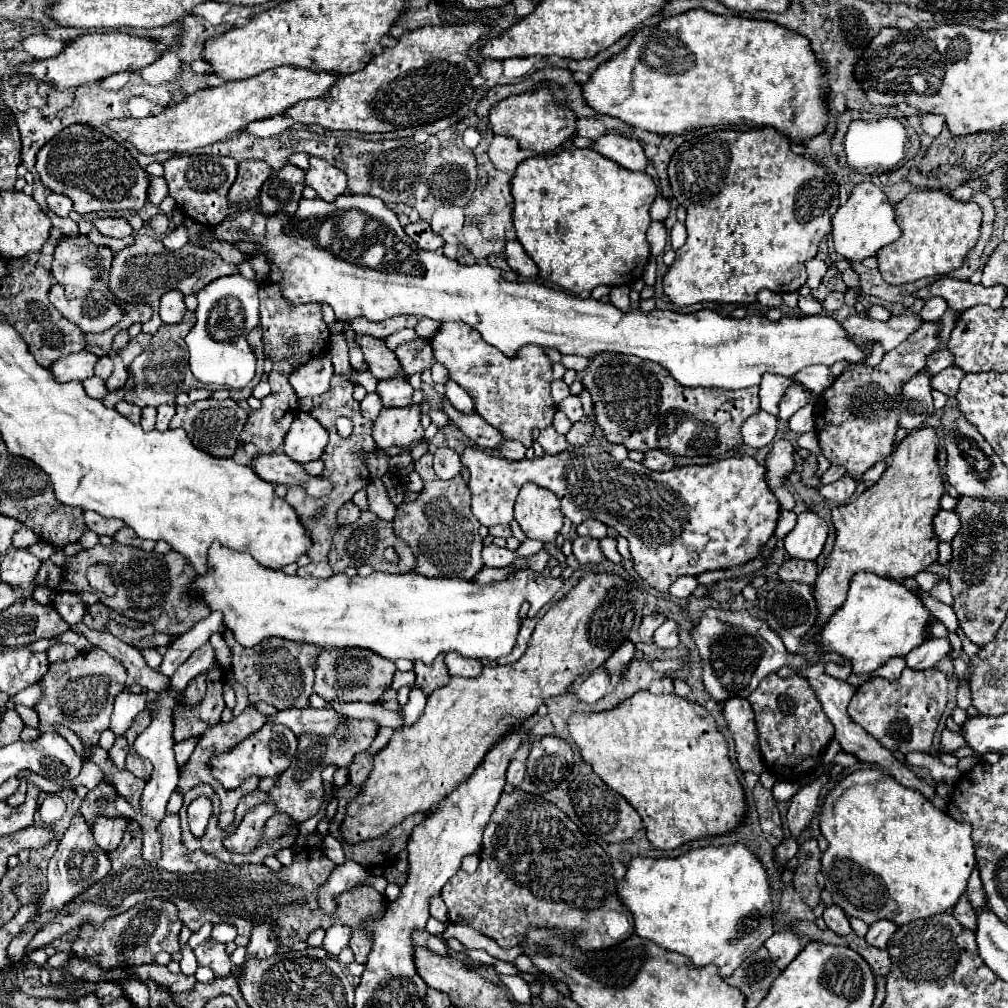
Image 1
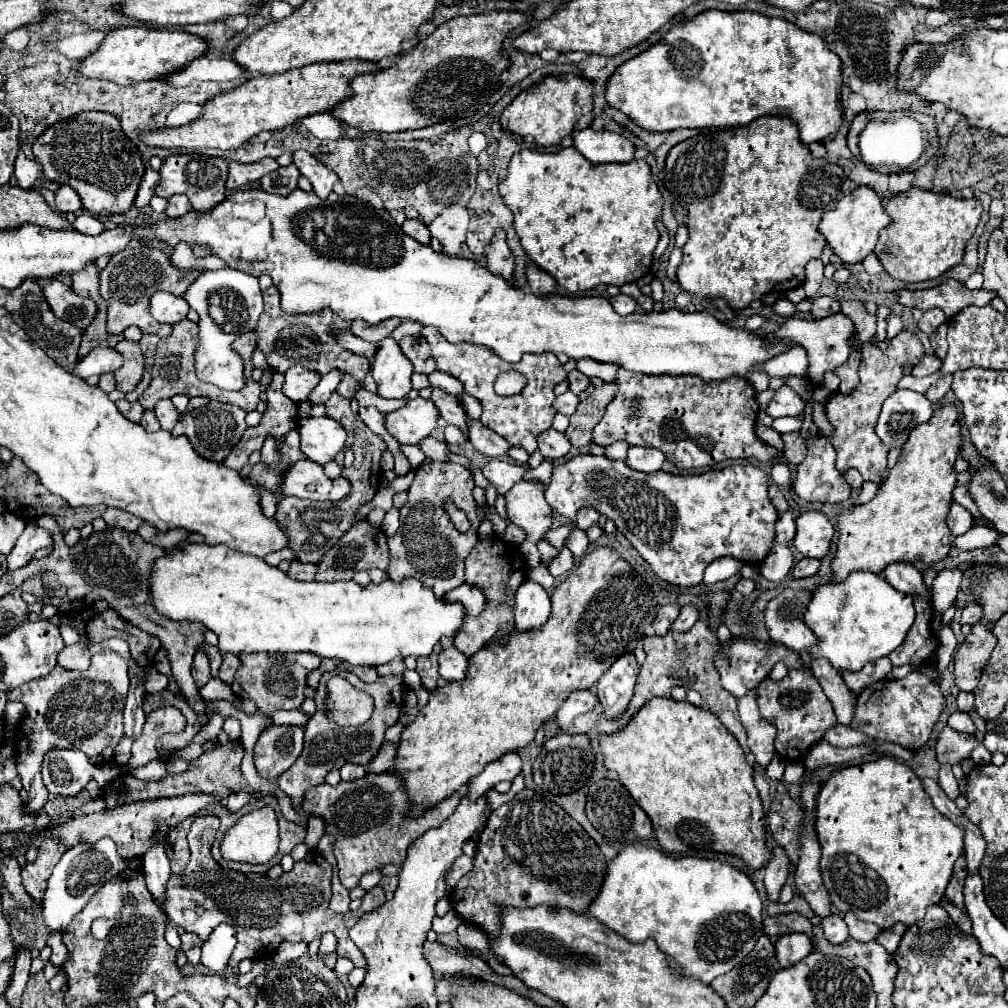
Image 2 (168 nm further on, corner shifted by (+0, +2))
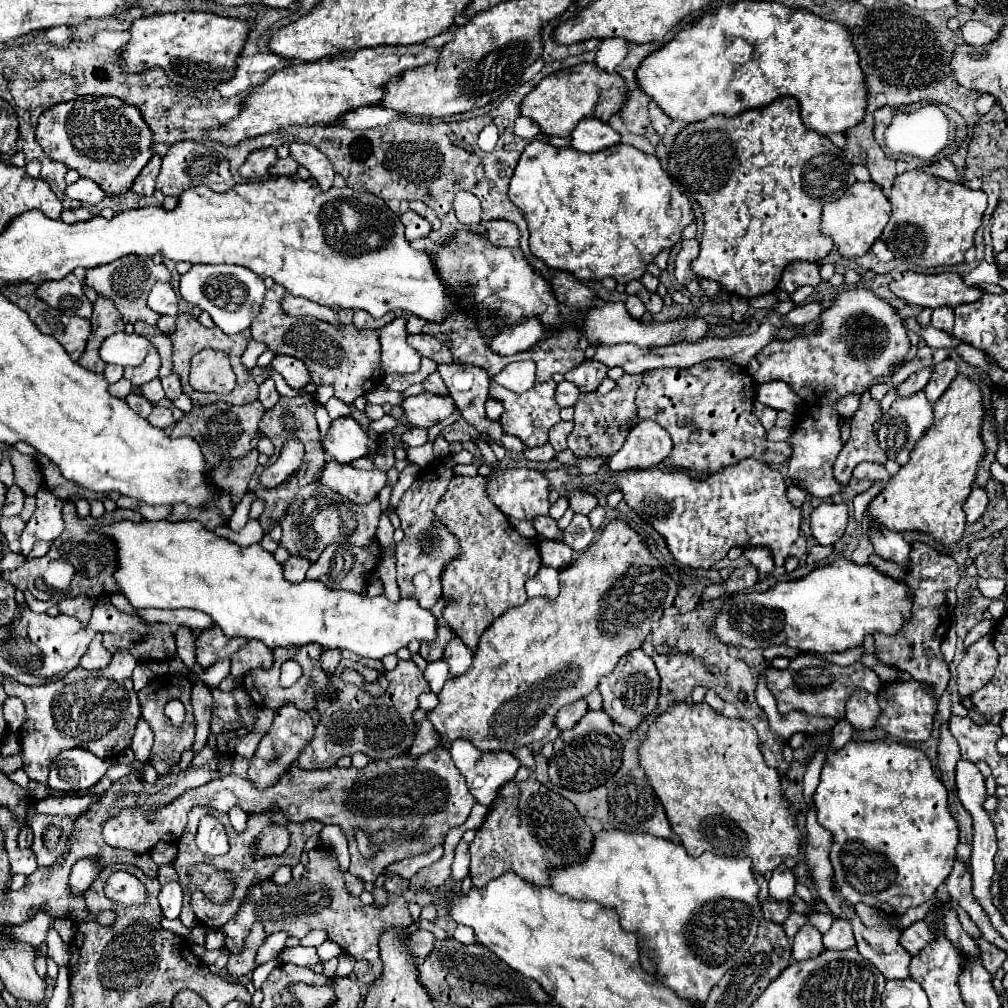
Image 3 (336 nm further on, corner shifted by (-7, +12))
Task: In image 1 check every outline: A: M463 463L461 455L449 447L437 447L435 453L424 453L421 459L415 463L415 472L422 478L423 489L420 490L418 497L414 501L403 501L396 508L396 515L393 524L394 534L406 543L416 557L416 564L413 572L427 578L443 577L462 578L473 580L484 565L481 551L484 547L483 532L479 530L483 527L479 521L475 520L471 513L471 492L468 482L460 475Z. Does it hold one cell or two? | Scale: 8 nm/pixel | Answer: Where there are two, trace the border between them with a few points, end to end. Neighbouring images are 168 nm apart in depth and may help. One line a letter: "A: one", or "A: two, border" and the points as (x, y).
A: two, border (433, 454), (432, 468), (440, 478), (448, 479), (459, 474)

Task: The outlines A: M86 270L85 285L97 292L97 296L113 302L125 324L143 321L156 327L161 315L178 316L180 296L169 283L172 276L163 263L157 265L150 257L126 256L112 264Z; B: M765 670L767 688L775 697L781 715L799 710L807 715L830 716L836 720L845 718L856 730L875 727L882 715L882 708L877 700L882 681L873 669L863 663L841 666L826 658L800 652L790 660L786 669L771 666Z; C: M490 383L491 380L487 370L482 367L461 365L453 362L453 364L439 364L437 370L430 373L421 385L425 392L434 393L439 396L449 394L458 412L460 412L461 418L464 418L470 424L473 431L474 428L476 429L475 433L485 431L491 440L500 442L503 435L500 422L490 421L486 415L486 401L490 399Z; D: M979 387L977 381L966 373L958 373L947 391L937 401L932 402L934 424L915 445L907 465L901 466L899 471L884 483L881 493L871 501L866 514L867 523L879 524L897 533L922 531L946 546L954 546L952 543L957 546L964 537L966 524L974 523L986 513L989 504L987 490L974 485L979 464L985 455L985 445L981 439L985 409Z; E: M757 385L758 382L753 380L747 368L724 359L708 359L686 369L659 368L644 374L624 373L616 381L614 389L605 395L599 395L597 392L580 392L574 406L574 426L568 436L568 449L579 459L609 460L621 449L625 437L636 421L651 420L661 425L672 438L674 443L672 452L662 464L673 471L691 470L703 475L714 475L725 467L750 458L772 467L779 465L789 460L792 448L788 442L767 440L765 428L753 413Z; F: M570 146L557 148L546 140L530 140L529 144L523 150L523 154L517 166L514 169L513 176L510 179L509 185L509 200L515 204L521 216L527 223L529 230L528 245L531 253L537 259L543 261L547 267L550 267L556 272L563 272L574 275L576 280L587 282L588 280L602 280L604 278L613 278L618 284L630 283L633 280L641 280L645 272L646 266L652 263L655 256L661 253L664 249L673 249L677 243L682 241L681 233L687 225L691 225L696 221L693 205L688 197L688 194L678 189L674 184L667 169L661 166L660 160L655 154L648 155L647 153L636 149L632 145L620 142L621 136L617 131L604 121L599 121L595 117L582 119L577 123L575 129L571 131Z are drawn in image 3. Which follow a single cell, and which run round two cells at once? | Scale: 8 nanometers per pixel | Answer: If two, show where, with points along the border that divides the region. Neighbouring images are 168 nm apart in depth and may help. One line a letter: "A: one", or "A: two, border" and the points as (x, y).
A: two, border (168, 282), (158, 281), (148, 291), (146, 299), (146, 304), (160, 315)
B: two, border (876, 694), (859, 687), (846, 700), (845, 717)
C: two, border (437, 369), (443, 381), (448, 393)
D: two, border (974, 485), (962, 504), (962, 511), (967, 523)
E: two, border (644, 374), (635, 392), (637, 420)
F: two, border (619, 142), (594, 152), (583, 152), (569, 147)

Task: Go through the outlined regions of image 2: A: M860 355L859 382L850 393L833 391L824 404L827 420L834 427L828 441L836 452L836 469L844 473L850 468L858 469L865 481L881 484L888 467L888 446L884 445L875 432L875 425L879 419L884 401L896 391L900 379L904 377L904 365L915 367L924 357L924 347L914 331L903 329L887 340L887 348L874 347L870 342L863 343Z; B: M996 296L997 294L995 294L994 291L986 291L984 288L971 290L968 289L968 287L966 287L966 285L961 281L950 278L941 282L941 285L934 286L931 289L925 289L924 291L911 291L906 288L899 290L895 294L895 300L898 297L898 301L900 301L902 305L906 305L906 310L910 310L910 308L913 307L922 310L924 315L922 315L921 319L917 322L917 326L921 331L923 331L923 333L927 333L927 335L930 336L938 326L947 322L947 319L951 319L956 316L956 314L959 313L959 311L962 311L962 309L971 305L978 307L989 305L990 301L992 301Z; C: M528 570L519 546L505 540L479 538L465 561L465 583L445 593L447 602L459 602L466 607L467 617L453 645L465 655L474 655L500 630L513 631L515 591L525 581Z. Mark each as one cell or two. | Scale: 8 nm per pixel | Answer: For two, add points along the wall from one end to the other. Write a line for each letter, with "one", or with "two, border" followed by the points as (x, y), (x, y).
A: one
B: two, border (923, 312), (928, 308), (938, 307), (947, 318)
C: two, border (465, 583), (478, 586), (483, 591), (486, 600), (483, 610), (477, 616), (467, 616)

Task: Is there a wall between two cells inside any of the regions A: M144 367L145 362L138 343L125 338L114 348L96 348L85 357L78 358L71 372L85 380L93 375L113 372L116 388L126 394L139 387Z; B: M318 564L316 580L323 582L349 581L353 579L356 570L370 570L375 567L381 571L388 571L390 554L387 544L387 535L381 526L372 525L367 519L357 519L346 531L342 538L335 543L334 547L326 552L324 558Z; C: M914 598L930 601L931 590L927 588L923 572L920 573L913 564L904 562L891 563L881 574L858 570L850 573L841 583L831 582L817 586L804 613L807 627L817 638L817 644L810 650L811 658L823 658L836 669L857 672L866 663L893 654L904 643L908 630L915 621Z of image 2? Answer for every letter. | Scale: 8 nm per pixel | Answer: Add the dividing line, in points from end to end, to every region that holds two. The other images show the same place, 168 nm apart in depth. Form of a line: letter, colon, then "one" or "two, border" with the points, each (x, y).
A: two, border (113, 349), (122, 358), (122, 363), (112, 371)
B: one
C: two, border (880, 574), (895, 588), (908, 593), (913, 598)

